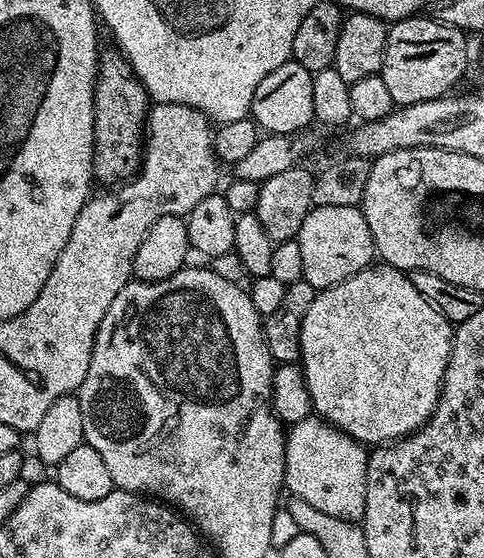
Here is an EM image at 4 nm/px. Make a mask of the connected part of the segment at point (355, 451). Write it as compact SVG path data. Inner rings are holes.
M310 416L292 423L285 436L285 485L290 495L307 500L312 507L328 516L338 517L349 523L360 523L365 517L367 500L367 464L369 455L366 447L351 436L318 418Z

